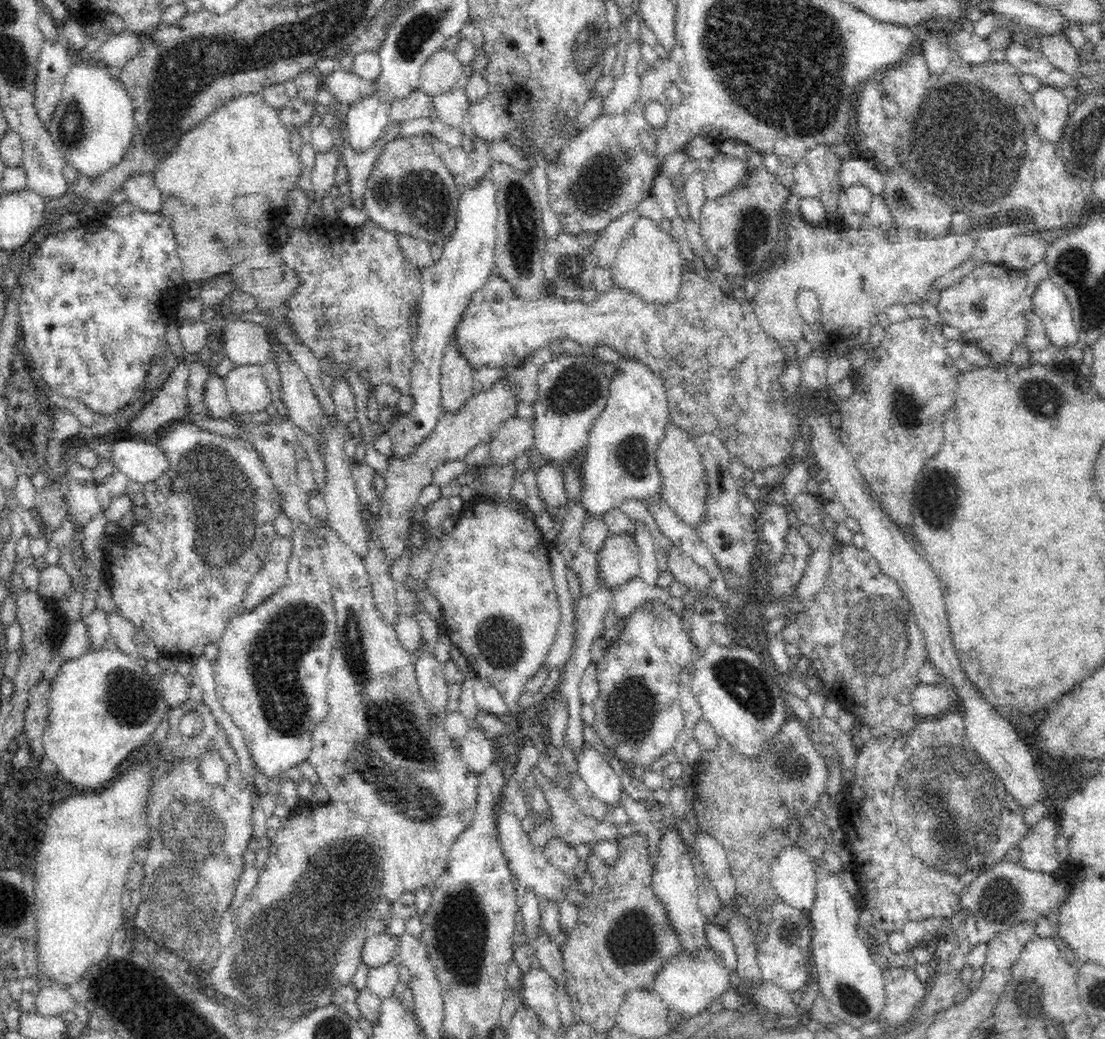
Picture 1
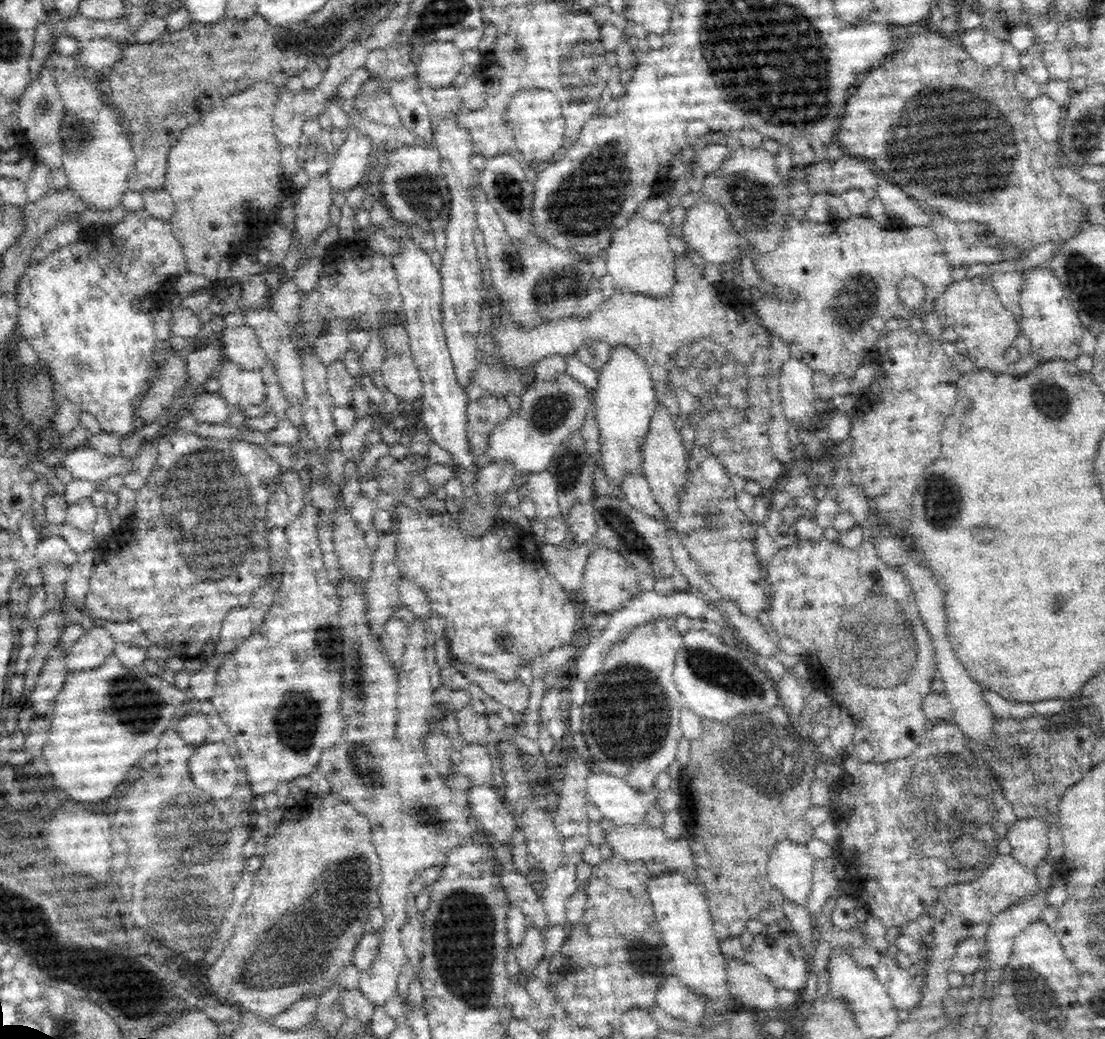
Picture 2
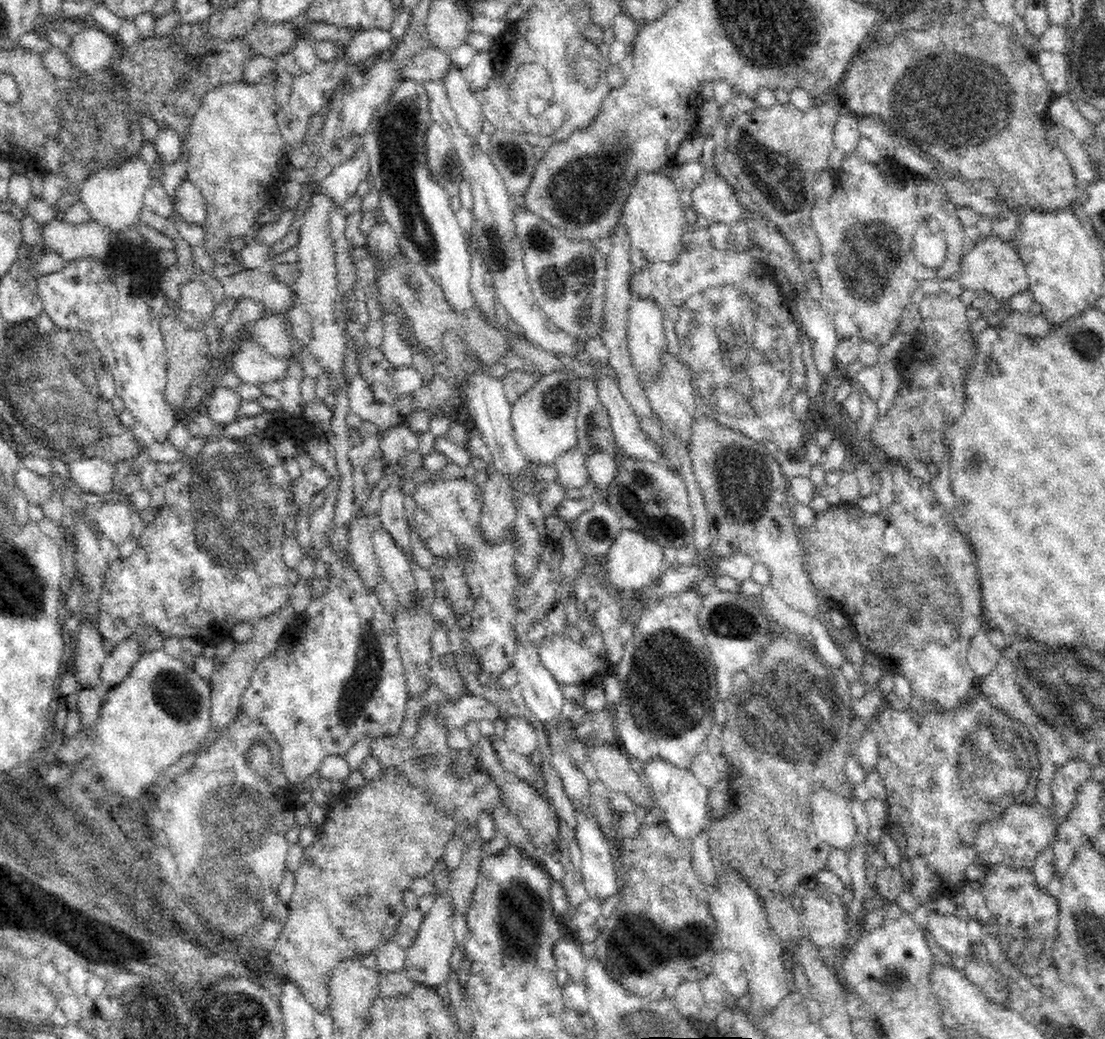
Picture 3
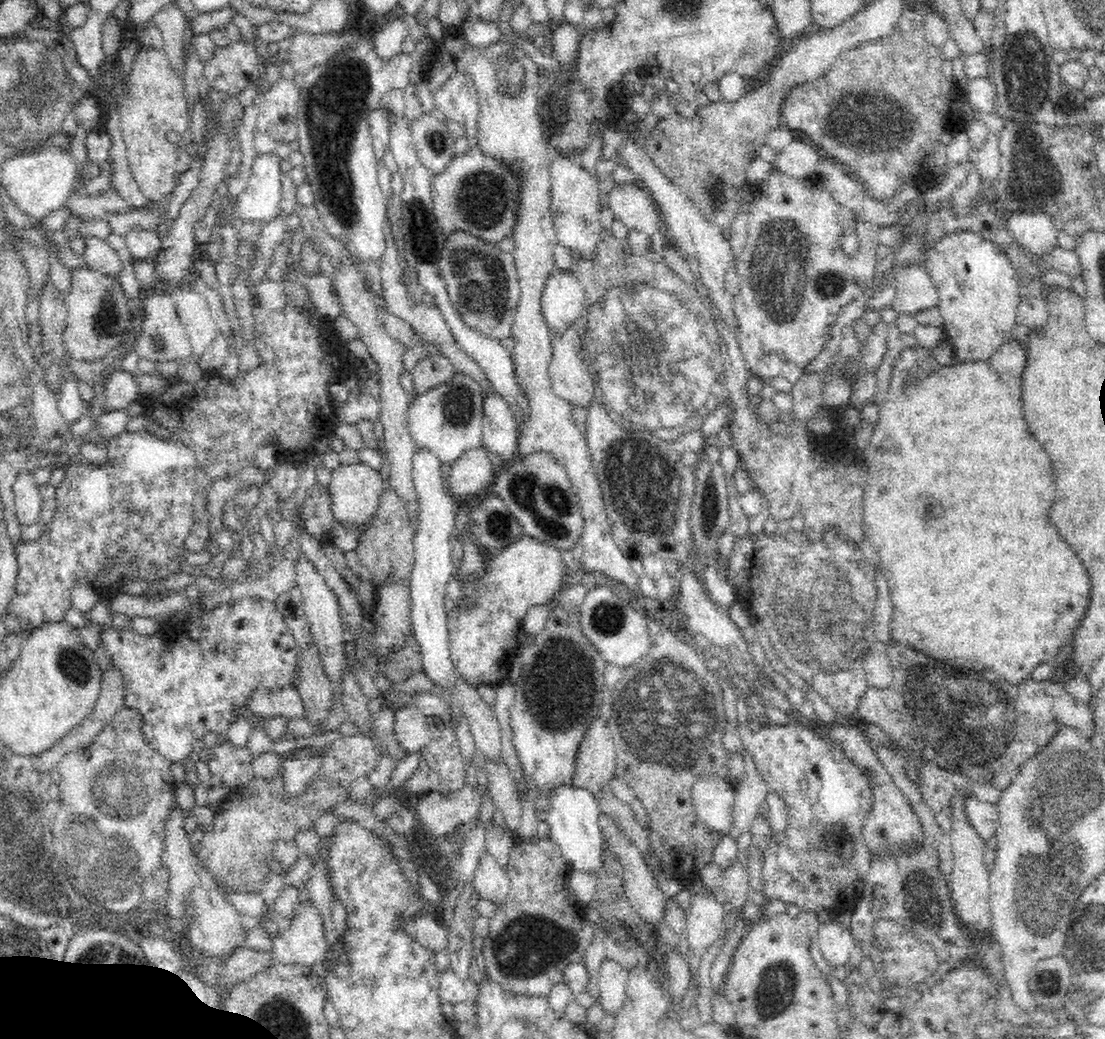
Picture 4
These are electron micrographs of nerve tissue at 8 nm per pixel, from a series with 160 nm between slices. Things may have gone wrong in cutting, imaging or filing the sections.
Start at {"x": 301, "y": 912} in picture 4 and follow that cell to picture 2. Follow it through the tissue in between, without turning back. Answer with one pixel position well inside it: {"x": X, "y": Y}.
{"x": 416, "y": 820}

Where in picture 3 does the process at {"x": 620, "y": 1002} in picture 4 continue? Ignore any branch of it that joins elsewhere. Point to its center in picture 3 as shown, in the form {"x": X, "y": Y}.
{"x": 727, "y": 966}

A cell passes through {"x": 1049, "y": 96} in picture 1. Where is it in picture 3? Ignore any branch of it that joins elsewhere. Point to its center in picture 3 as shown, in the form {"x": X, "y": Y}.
{"x": 1055, "y": 66}

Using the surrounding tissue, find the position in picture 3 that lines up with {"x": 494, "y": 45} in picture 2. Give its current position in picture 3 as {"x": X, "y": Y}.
{"x": 502, "y": 18}

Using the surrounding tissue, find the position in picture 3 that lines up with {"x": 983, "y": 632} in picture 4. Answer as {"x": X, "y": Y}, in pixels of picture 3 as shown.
{"x": 1085, "y": 612}

